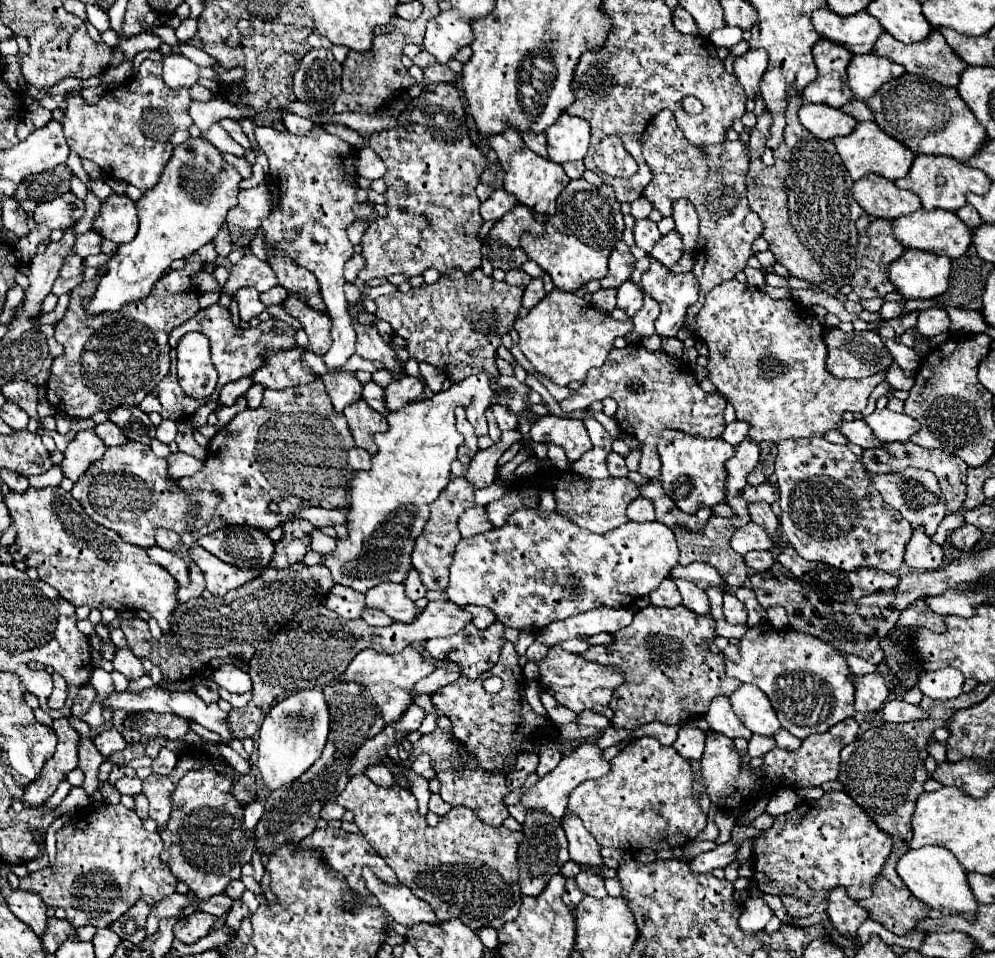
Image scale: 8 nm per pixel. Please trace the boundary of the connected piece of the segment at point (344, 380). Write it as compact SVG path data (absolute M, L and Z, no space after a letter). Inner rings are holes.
M326 373L322 375L322 381L336 411L344 411L348 403L354 403L362 397L362 383L354 373Z

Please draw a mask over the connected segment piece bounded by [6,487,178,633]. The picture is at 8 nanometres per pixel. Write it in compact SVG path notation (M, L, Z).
M48 487L42 491L28 489L26 493L12 491L6 495L6 505L8 505L14 525L18 527L18 537L16 537L14 545L8 547L14 561L22 561L28 567L36 567L40 579L50 583L62 597L66 597L66 601L70 601L76 607L88 605L90 609L100 609L100 611L106 607L116 609L116 611L142 609L160 623L164 633L170 631L168 617L174 613L174 609L178 605L178 601L174 597L178 583L174 581L174 577L170 577L170 573L166 569L162 569L158 563L154 563L148 557L146 549L128 545L128 543L120 541L118 533L90 521L90 517L84 513L82 505L78 501L74 501L74 497L66 491L62 491L60 487Z

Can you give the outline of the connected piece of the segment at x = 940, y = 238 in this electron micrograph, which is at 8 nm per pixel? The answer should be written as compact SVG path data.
M918 209L914 213L902 215L894 219L894 237L900 241L906 249L920 249L920 251L930 251L936 255L946 255L950 259L958 259L966 253L968 245L972 243L972 231L958 221L958 217L952 211L926 211Z

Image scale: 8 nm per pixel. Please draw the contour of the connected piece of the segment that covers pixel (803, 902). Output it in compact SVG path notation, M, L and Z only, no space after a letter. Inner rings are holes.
M830 791L824 793L818 801L800 801L794 811L776 817L774 825L764 831L762 837L754 841L754 879L764 893L778 895L788 909L792 917L808 917L816 911L824 913L826 909L826 895L832 887L862 887L862 889L874 889L874 881L890 855L892 839L886 835L870 815L844 791Z

